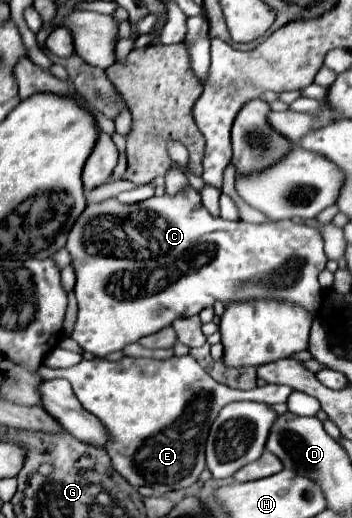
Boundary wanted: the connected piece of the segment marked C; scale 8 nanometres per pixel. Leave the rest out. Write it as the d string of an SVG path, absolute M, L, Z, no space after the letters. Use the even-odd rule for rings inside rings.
M190 185L184 187L180 193L176 195L162 195L162 197L150 197L146 201L140 203L132 203L132 205L122 205L116 199L106 199L102 203L94 203L88 205L84 209L84 213L80 213L80 217L76 219L76 225L72 227L72 233L68 233L68 243L66 249L70 251L72 257L72 267L76 271L76 287L74 287L74 295L78 299L78 319L74 325L74 333L72 339L80 345L82 351L88 351L96 357L106 357L114 351L124 349L130 343L136 343L140 337L152 335L168 325L172 325L172 321L180 319L180 317L192 317L198 315L202 309L206 307L214 307L216 299L222 301L224 305L240 303L240 301L250 301L250 299L276 299L276 301L288 301L292 305L300 305L304 311L308 311L310 315L318 315L320 307L322 307L322 287L318 283L318 273L326 267L326 253L324 253L324 239L320 235L320 231L316 227L310 227L306 223L294 223L290 219L284 221L268 221L268 223L246 223L246 221L226 221L222 217L216 219L208 219L212 217L208 213L208 209L202 205L200 193L196 189L192 189Z

